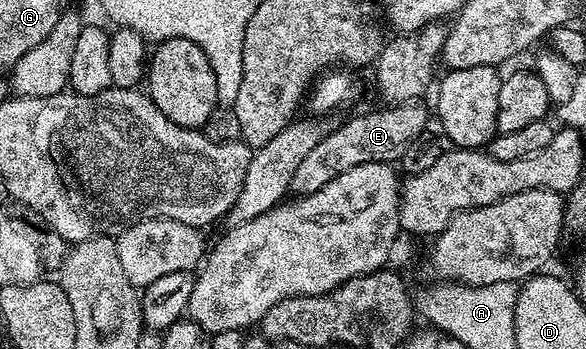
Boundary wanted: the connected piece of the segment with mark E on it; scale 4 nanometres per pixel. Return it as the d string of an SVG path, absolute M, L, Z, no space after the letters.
M398 103L390 106L383 106L381 110L359 114L345 121L339 128L333 132L328 131L318 142L315 148L301 160L300 167L294 172L291 181L290 191L297 196L312 194L318 189L329 184L330 180L336 179L339 175L344 175L350 168L360 167L365 163L396 163L400 161L405 152L405 148L416 138L417 135L426 131L427 112L421 106L422 103Z

